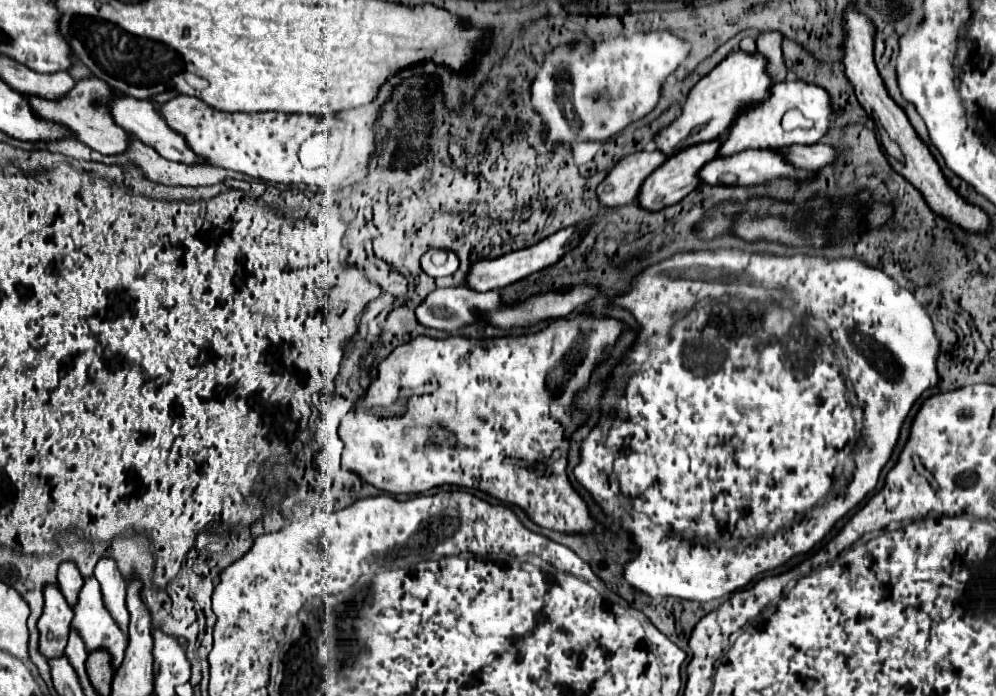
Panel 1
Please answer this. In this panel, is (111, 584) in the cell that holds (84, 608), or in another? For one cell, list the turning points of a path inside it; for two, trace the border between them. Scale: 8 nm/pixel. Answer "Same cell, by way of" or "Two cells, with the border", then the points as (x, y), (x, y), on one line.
Two cells, with the border (93, 575), (98, 579), (101, 586), (106, 608), (118, 623), (118, 626), (124, 632), (127, 632)

